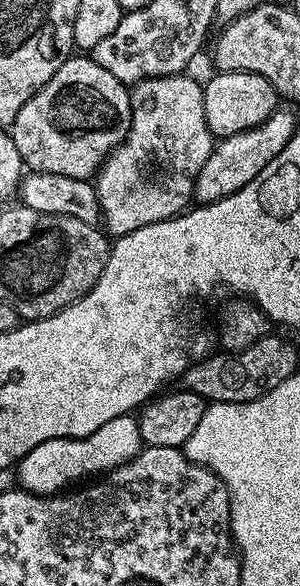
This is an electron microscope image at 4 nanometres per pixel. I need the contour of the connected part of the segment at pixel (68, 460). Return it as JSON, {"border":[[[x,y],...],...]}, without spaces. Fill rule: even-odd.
{"border":[[[134,415],[112,418],[101,426],[101,430],[93,430],[93,434],[85,438],[53,438],[49,442],[41,442],[41,446],[33,446],[33,450],[29,450],[17,465],[17,484],[22,491],[53,496],[78,485],[82,476],[98,477],[129,462],[143,447],[139,421]]]}

